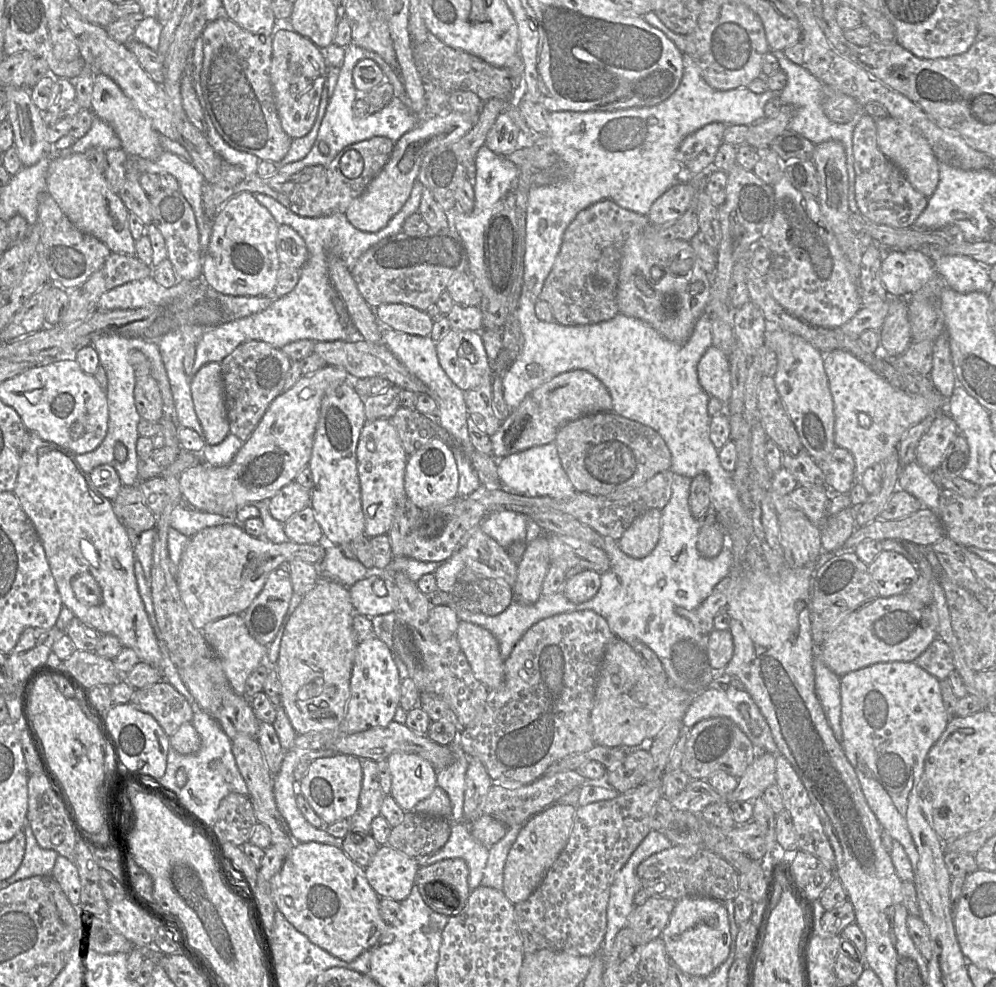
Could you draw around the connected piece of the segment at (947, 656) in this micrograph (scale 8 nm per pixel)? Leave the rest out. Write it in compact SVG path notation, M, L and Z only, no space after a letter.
M936 638L914 662L938 680L948 679L955 670L952 651L940 638Z

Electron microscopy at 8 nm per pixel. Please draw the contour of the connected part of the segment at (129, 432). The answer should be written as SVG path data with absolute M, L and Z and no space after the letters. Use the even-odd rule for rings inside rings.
M109 334L98 337L93 341L92 345L98 353L100 365L104 368L108 379L106 389L109 412L108 429L104 440L95 450L77 455L76 460L79 466L89 474L97 466L104 464L111 465L117 471L122 486L134 486L140 482L137 469L139 456L136 451L136 443L139 438L137 427L141 417L135 405L134 388L136 377L135 369L129 363L129 352L132 349L137 349L150 361L150 375L157 381L162 394L163 414L177 427L180 427L168 375L158 349L157 341ZM117 442L123 443L127 448L128 454L124 462L114 460L114 446Z

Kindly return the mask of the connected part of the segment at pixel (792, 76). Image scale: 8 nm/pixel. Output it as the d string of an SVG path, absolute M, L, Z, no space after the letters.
M773 53L779 61L780 69L787 75L787 84L785 88L779 93L779 98L782 105L792 105L795 108L795 115L791 119L787 129L793 130L804 136L812 143L819 144L829 140L836 140L843 144L847 157L847 170L849 177L848 203L849 209L854 214L860 214L857 206L855 194L855 168L854 168L854 154L853 154L853 132L859 120L866 114L865 108L862 107L854 118L844 124L835 123L831 121L823 110L824 84L812 75L804 66L793 63L787 57L782 58L779 53Z

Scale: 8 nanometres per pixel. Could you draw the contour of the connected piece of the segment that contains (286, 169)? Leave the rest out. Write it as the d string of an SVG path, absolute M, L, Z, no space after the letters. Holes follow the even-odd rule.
M332 43L323 49L322 54L328 66L329 103L312 149L303 159L279 167L278 171L282 174L292 175L307 166L328 165L347 146L375 136L387 137L395 143L421 121L421 117L405 103L405 89L398 70L392 68L380 55L353 43L346 48ZM365 58L372 59L379 65L386 80L393 85L395 96L380 111L366 117L356 117L353 112L353 104L359 92L354 87L352 74L355 65Z

